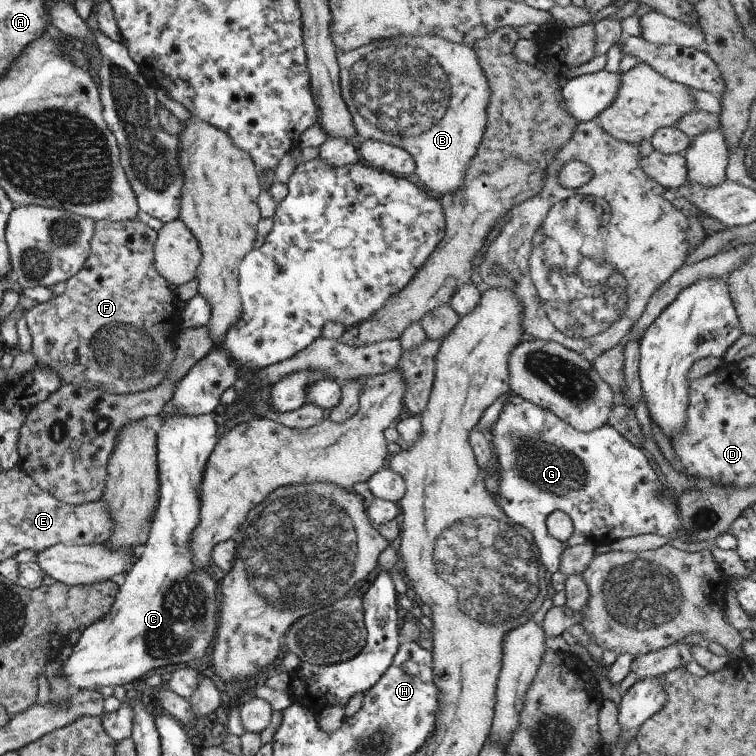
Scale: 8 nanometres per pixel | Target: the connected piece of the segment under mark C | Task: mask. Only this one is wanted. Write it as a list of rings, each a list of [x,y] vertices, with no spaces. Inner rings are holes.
[[[173,413],[162,418],[155,446],[158,500],[152,514],[149,537],[125,572],[125,580],[118,587],[110,612],[81,632],[80,638],[71,646],[69,658],[61,662],[60,678],[70,687],[70,691],[91,691],[97,686],[122,686],[145,678],[147,672],[154,668],[199,660],[205,654],[205,648],[214,638],[216,630],[217,610],[220,606],[216,581],[219,574],[213,569],[195,569],[188,545],[190,533],[198,522],[198,493],[204,465],[217,443],[220,430],[210,413]]]

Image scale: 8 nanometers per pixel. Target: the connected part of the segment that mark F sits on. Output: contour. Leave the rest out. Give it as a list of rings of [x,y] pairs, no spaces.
[[[105,219],[94,222],[94,232],[89,242],[89,257],[84,261],[81,269],[65,281],[65,290],[60,296],[52,297],[43,303],[33,305],[25,315],[25,322],[31,335],[31,354],[35,357],[39,367],[47,368],[57,374],[61,384],[71,384],[85,389],[101,389],[117,395],[127,395],[154,388],[164,379],[168,367],[174,358],[175,337],[181,332],[181,318],[178,307],[179,300],[167,288],[168,283],[161,279],[153,267],[153,246],[156,232],[149,226],[137,220],[107,221]]]

